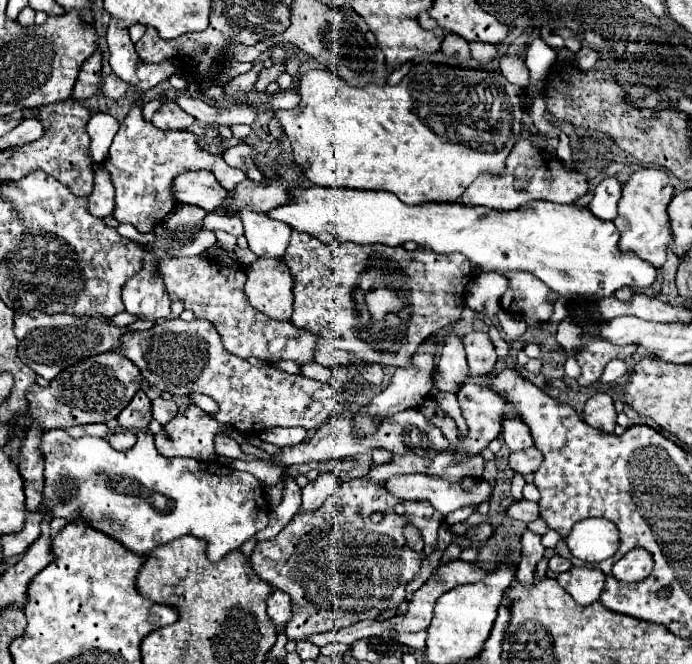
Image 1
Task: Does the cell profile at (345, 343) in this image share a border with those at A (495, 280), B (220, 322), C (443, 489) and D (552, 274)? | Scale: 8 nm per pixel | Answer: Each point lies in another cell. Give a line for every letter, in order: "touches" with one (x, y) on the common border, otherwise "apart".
A: touches (466, 288)
B: touches (309, 333)
C: apart
D: touches (344, 241)

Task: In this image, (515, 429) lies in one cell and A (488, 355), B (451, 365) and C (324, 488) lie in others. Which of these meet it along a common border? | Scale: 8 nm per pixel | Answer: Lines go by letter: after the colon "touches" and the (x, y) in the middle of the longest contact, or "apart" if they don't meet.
A: apart
B: apart
C: apart

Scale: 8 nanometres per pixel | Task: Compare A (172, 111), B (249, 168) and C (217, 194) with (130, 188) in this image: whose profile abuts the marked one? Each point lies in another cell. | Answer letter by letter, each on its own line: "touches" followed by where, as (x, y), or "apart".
A: touches (164, 129)
B: touches (234, 167)
C: touches (195, 169)

